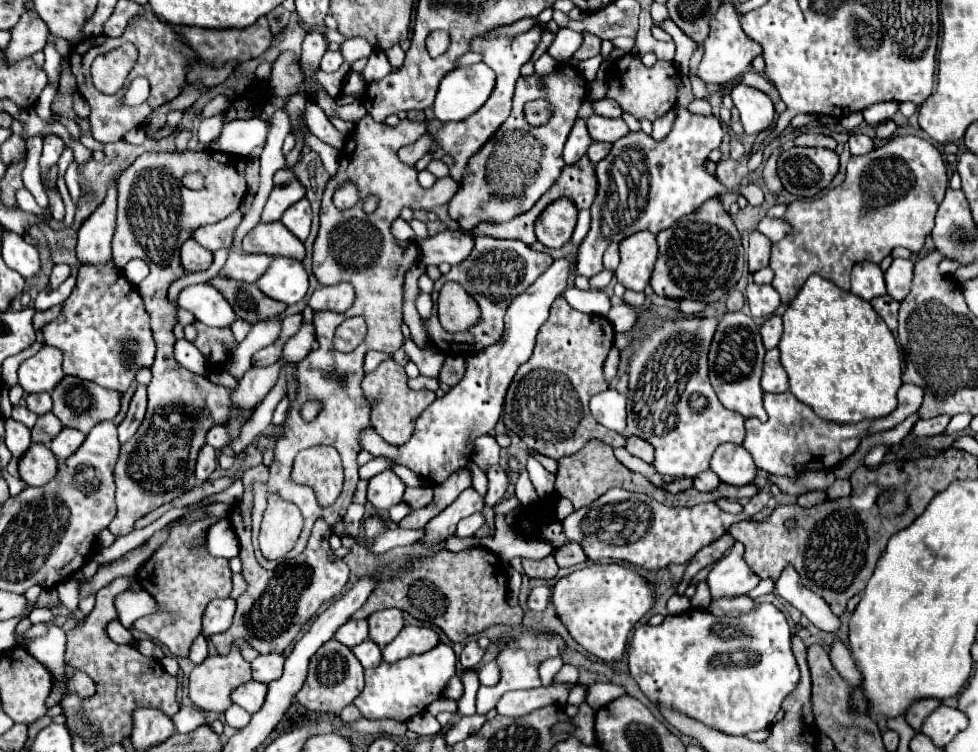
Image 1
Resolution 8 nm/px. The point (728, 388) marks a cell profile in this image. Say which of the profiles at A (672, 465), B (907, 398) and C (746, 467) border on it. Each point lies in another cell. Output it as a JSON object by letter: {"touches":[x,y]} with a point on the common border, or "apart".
{"A":{"touches":[709,378]},"B":{"touches":[764,410]},"C":"apart"}

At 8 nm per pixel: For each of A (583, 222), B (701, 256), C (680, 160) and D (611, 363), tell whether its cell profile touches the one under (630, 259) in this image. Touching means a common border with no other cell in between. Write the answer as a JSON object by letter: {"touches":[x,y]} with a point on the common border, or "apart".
{"A":"apart","B":{"touches":[655,260]},"C":{"touches":[637,232]},"D":"apart"}

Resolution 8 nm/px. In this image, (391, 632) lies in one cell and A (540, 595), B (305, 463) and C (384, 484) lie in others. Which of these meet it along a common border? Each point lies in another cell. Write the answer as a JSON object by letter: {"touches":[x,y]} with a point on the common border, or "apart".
{"A":"apart","B":"apart","C":"apart"}

